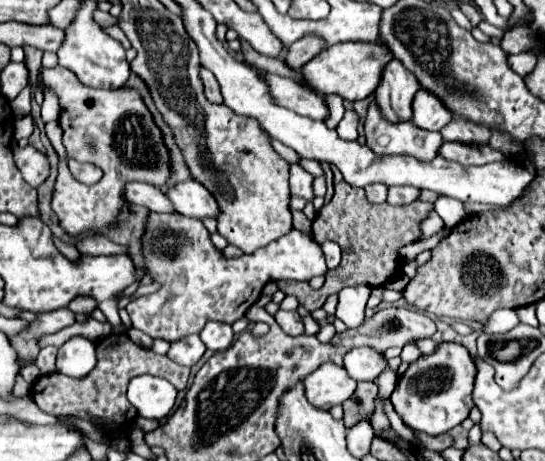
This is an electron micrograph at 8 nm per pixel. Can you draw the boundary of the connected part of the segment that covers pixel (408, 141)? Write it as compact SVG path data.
M376 100L368 106L364 134L366 144L376 154L408 154L420 160L432 160L442 146L440 132L422 132L422 128L414 128L410 120L404 124L388 124Z

